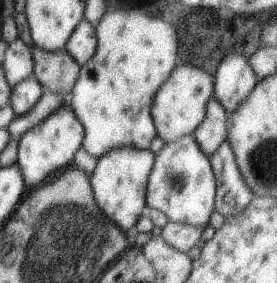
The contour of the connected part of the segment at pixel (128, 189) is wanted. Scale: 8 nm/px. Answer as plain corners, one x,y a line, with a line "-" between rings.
121,146
108,151
96,160
90,177
92,192
97,205
125,233
135,233
135,225
142,213
147,213
146,187
154,162
154,153
137,146

